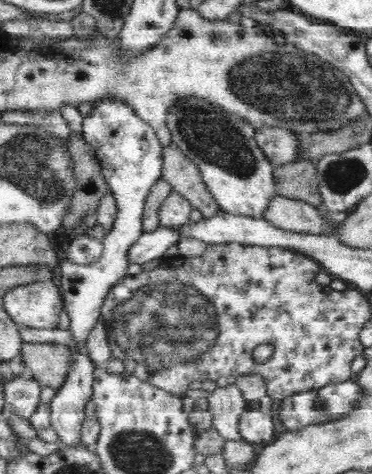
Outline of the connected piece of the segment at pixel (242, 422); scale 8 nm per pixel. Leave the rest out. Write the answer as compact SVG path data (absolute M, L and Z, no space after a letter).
M259 407L247 408L239 419L239 435L249 443L268 443L272 441L275 427L270 413L263 413Z

